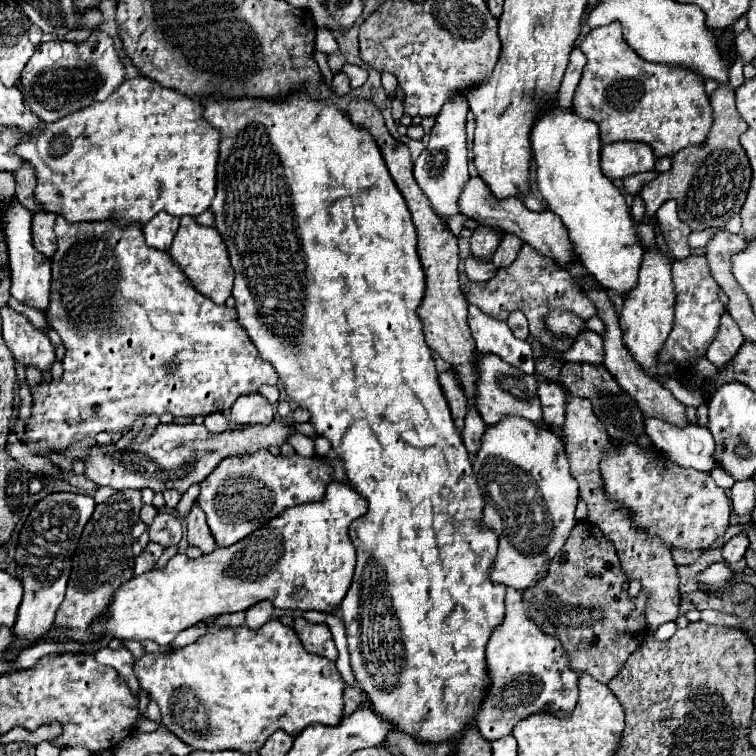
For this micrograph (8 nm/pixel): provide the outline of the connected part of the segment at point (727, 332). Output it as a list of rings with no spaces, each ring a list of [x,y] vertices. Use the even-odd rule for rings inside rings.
[[[724,312],[720,318],[718,332],[706,350],[706,358],[716,368],[722,368],[726,362],[730,362],[736,356],[736,352],[740,350],[742,344],[744,344],[744,336],[742,336],[738,324],[734,324],[732,316],[728,312]]]

